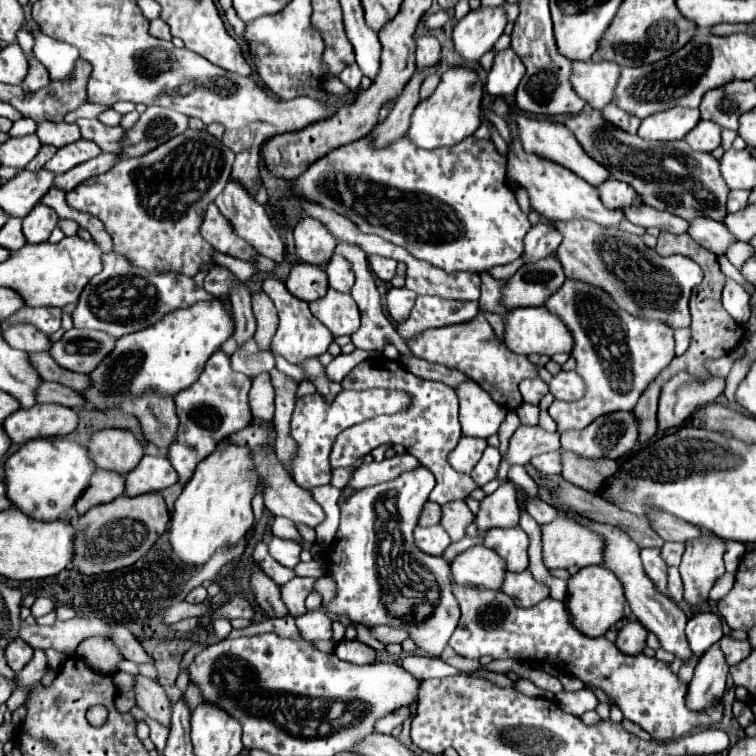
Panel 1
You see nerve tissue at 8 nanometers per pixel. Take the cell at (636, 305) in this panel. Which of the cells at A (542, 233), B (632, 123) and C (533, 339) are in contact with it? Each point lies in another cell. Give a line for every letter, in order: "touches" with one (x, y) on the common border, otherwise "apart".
A: touches (557, 231)
B: apart
C: apart

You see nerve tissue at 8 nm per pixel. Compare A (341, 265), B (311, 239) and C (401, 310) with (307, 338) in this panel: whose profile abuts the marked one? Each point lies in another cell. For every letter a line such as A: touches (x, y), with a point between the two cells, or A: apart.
A: apart
B: apart
C: apart

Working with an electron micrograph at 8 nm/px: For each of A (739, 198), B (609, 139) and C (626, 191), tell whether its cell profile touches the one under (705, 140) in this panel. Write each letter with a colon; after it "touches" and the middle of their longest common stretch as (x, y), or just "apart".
A: apart
B: touches (694, 149)
C: apart

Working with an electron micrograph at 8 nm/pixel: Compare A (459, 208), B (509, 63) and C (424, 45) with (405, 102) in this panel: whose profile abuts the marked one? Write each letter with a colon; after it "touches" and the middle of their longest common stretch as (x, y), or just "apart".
A: touches (385, 144)
B: apart
C: touches (428, 67)

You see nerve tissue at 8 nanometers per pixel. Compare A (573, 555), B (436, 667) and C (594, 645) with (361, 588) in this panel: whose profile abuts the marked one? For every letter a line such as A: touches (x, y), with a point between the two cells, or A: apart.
A: apart
B: touches (429, 655)
C: touches (459, 611)

